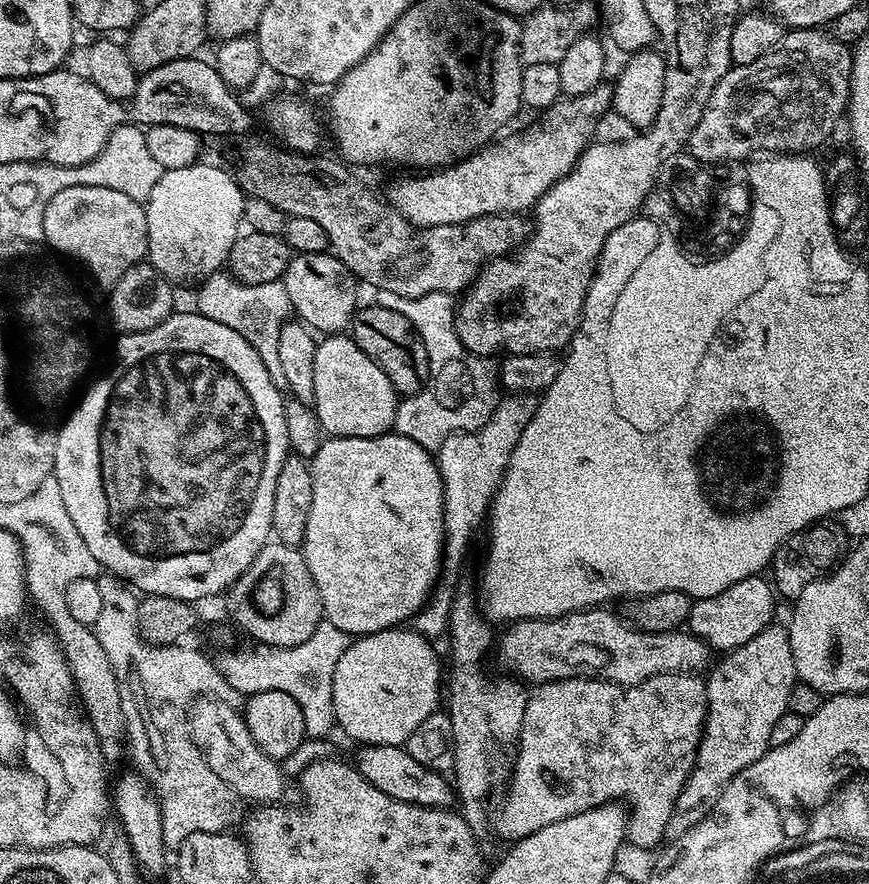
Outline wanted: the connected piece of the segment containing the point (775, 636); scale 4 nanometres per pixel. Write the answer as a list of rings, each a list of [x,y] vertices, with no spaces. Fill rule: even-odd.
[[[769,626],[763,628],[758,634],[754,634],[754,638],[750,638],[750,642],[746,642],[742,646],[738,646],[733,652],[727,653],[723,657],[724,660],[716,669],[713,667],[706,676],[706,687],[708,689],[708,713],[704,719],[704,732],[700,735],[700,745],[696,751],[696,767],[688,776],[688,781],[682,786],[682,790],[678,794],[678,802],[674,806],[674,814],[668,823],[667,835],[675,838],[680,836],[686,830],[690,830],[700,819],[711,812],[712,807],[718,802],[718,798],[722,794],[722,790],[737,776],[742,770],[746,770],[746,766],[750,766],[754,762],[758,762],[758,758],[762,758],[768,752],[770,747],[770,733],[774,731],[774,722],[778,722],[778,718],[782,718],[782,714],[788,711],[788,703],[790,702],[790,690],[798,682],[796,667],[794,666],[794,654],[790,650],[790,638],[788,637],[787,627]]]

